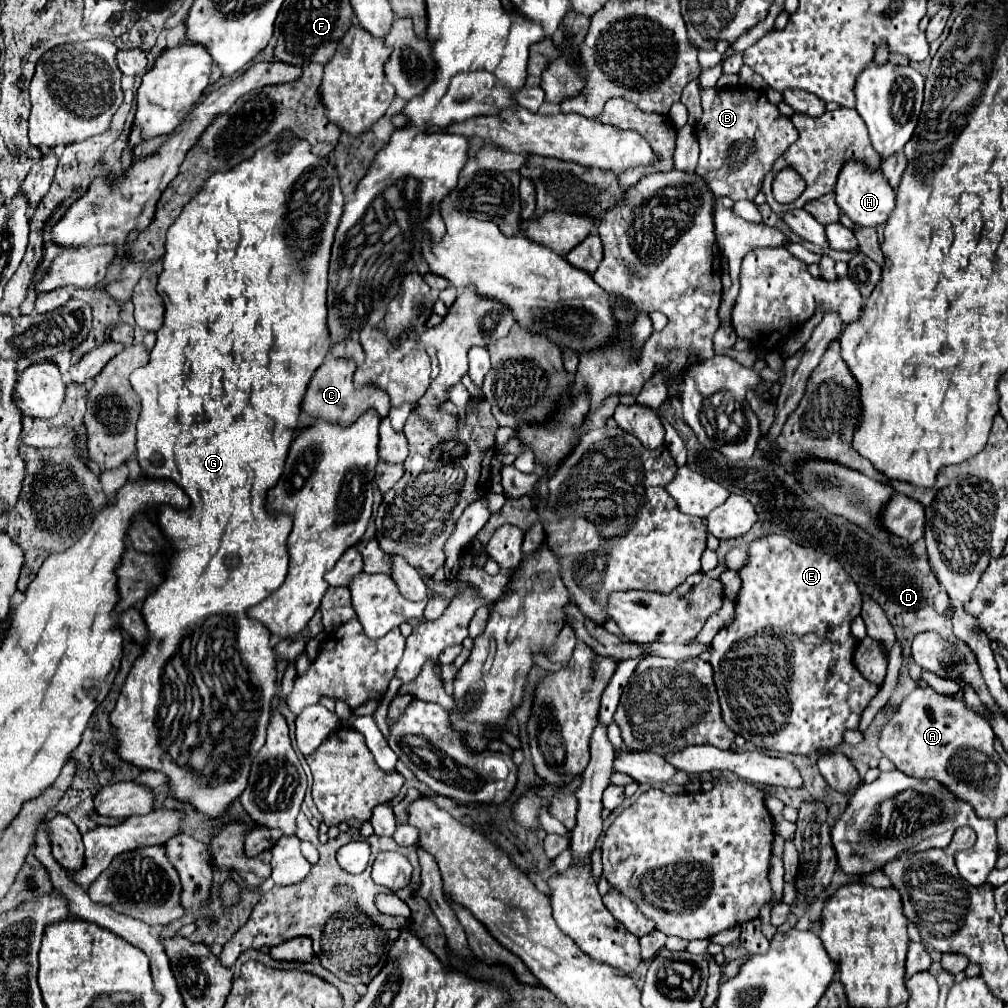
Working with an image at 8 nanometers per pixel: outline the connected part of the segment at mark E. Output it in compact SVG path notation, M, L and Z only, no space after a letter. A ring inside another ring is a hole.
M776 533L750 543L748 561L738 569L738 575L740 591L736 595L734 619L716 633L710 657L724 723L758 749L794 755L836 751L844 741L844 731L858 729L862 711L880 691L878 685L864 679L852 661L858 639L852 635L850 623L860 615L862 607L856 583L822 549L800 545ZM804 633L818 633L826 639L820 645L810 645L802 641Z

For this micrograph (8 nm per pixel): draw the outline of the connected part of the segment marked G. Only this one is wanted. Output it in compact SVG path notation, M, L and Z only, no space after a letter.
M290 129L282 131L278 141L268 143L258 149L250 159L238 163L228 171L212 173L196 197L184 207L182 215L176 219L166 239L166 255L164 271L158 277L158 295L164 299L166 315L164 325L156 331L156 345L150 351L148 365L136 369L130 377L130 383L136 395L142 399L142 411L138 419L138 461L142 473L148 477L170 479L190 497L190 509L160 509L160 527L164 535L172 541L172 573L168 573L168 581L164 581L164 589L156 589L152 597L142 605L142 615L148 627L148 645L144 655L136 659L126 683L120 691L116 707L110 715L110 723L116 731L118 739L118 755L120 759L138 765L142 769L164 771L170 777L170 795L178 801L192 803L200 813L208 817L218 817L246 787L252 759L258 755L260 747L266 739L266 725L270 721L270 701L276 691L276 655L270 647L270 633L260 621L246 617L246 609L264 601L272 591L276 591L288 573L288 553L286 539L292 529L292 519L288 515L268 515L264 511L266 491L276 485L288 447L294 439L294 431L300 417L300 397L304 397L304 385L308 385L308 377L320 367L330 345L326 331L326 275L330 261L330 247L334 241L336 225L340 221L340 213L344 207L344 195L340 191L340 179L336 167L328 161L328 157L318 157L310 151L308 141L296 137Z

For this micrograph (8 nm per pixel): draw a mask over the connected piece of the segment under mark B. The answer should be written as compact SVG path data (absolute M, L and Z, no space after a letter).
M752 87L732 89L700 89L704 115L696 125L700 143L700 159L696 173L708 181L716 197L730 197L732 201L754 201L762 187L764 175L772 169L774 161L798 139L792 121L772 105L762 91Z

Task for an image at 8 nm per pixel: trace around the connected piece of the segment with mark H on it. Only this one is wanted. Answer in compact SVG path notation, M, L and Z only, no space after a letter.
M848 161L844 163L840 175L838 175L838 183L834 189L836 195L836 203L840 207L842 213L846 213L854 225L858 227L878 227L884 225L890 217L890 213L894 211L894 191L890 189L888 181L884 181L884 177L880 177L880 171L866 171L866 167L860 161Z

